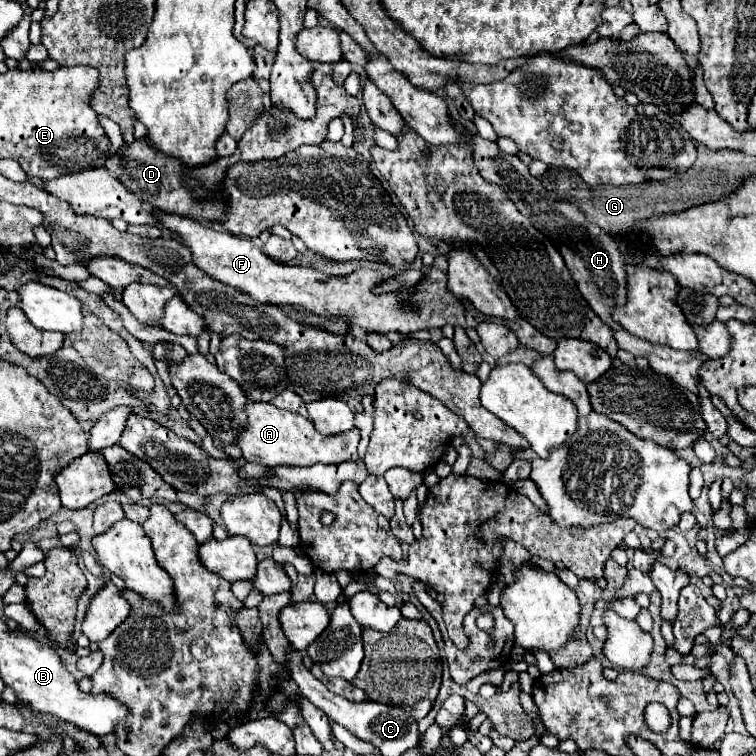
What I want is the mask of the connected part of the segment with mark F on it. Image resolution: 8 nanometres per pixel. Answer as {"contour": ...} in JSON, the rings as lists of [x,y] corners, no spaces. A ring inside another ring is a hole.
{"contour":[[[155,212],[157,220],[163,228],[173,232],[175,236],[181,236],[185,244],[193,252],[193,262],[201,266],[209,276],[217,278],[223,284],[229,284],[245,294],[249,294],[253,300],[263,304],[273,304],[281,308],[293,308],[309,314],[319,314],[325,318],[343,318],[349,328],[361,328],[363,332],[401,332],[411,334],[417,330],[431,330],[435,326],[461,326],[461,328],[475,328],[479,322],[493,320],[485,314],[481,314],[469,300],[457,298],[447,288],[445,272],[439,268],[431,268],[421,282],[413,290],[413,302],[417,304],[419,312],[405,312],[401,304],[395,298],[395,292],[385,294],[373,294],[375,286],[383,282],[381,272],[361,266],[357,272],[351,272],[347,276],[327,276],[317,278],[311,274],[311,268],[303,266],[287,266],[271,260],[265,252],[261,252],[249,238],[237,238],[229,232],[217,232],[213,228],[205,228],[199,222],[193,222],[191,218],[173,218],[173,214],[161,214]]]}

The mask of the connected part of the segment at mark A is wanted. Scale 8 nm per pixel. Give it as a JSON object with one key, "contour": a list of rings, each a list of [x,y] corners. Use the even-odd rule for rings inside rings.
{"contour":[[[249,402],[247,414],[249,414],[249,422],[245,426],[245,432],[239,436],[237,444],[241,446],[243,456],[249,462],[257,462],[273,468],[273,466],[313,466],[317,462],[339,464],[347,460],[351,462],[359,460],[357,456],[357,444],[361,440],[359,428],[351,428],[349,432],[335,436],[323,436],[321,432],[317,432],[317,428],[309,418],[261,402]]]}

